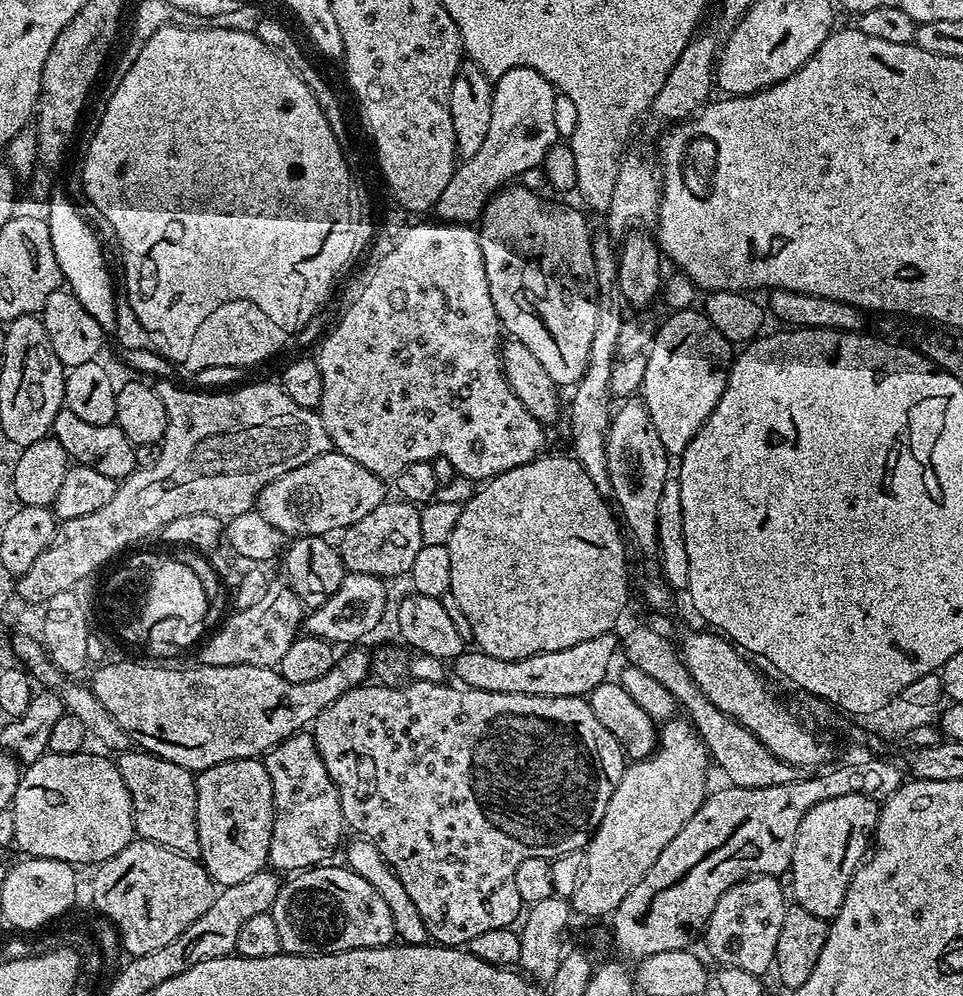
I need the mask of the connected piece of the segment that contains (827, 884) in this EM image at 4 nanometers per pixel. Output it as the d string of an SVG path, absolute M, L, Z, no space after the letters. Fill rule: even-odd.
M861 792L858 794L842 794L842 798L830 798L815 804L813 808L808 811L802 818L802 822L798 826L798 834L794 838L794 854L792 855L792 871L794 872L794 884L790 891L790 896L795 903L802 906L802 910L810 910L810 914L818 914L818 918L831 921L838 914L838 910L842 906L842 902L846 898L846 890L850 886L853 874L856 873L857 868L860 867L862 861L869 855L870 845L874 840L874 833L876 831L876 823L880 817L880 808L877 801L866 798Z

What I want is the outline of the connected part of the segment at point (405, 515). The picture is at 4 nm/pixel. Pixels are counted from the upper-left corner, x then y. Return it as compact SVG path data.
M385 500L351 527L343 529L338 551L347 571L368 573L391 580L411 573L414 557L424 547L420 508L411 501Z

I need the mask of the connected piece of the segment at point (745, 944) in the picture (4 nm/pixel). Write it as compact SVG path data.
M751 876L748 880L740 880L734 886L730 886L722 894L722 898L718 898L702 932L705 942L708 943L708 952L717 960L717 965L726 968L738 966L738 970L747 970L749 974L759 977L763 977L764 972L771 973L776 963L778 933L782 931L782 914L785 907L786 892L779 885L777 877Z

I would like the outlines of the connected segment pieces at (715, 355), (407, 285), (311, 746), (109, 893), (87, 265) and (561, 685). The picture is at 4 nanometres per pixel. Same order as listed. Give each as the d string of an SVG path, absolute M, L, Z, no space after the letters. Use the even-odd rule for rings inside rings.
M696 310L673 311L665 324L657 327L656 335L646 352L646 372L640 383L639 395L646 406L650 422L654 422L654 430L662 442L665 452L679 454L698 434L698 430L710 416L722 390L728 381L730 367L730 345L728 340L718 330L714 330L711 322L704 317L703 311Z
M433 222L434 224L416 224L405 227L403 235L391 245L389 252L376 264L376 269L368 276L364 289L356 296L356 301L344 312L344 317L336 324L336 329L320 344L320 353L314 356L318 370L322 374L322 398L320 399L320 420L326 426L326 434L332 439L332 448L346 454L346 458L354 458L358 466L366 466L381 478L394 478L403 468L414 462L441 456L454 466L461 477L469 476L475 482L487 482L496 475L510 470L512 467L529 463L544 448L545 425L538 421L518 402L518 398L510 390L500 366L498 347L502 338L502 325L494 310L494 302L490 298L490 286L486 282L486 266L482 258L480 237L475 227L467 224Z
M310 734L290 736L269 748L264 753L262 762L266 766L266 774L270 774L272 787L272 833L268 847L268 864L280 874L295 874L306 868L323 865L327 861L324 859L335 850L340 831L345 831L346 825L340 795L326 770L326 762L322 762L322 754L318 754L315 738Z
M133 838L125 848L118 850L118 854L114 854L114 858L104 861L93 872L92 900L99 912L116 927L120 944L128 951L129 957L150 954L150 950L166 946L170 938L178 938L178 934L182 934L190 922L206 914L212 905L214 885L199 859L183 856L181 852L149 840Z
M56 190L48 197L46 201L46 207L48 207L46 219L50 230L50 242L54 246L54 258L58 258L63 283L66 285L67 291L76 295L78 302L82 302L86 314L90 314L90 318L94 318L98 322L98 326L104 328L105 333L115 333L118 323L116 296L112 293L112 276L108 273L108 264L104 261L104 252L100 249L100 240L92 233L91 226L76 213L75 206L60 192L60 190Z
M615 631L603 632L594 638L586 638L586 642L578 642L576 646L566 646L564 650L550 650L517 660L494 658L479 650L465 650L451 661L450 672L460 679L457 681L465 688L542 698L587 697L588 693L609 679L608 667L611 666L612 659L618 656L616 635Z

